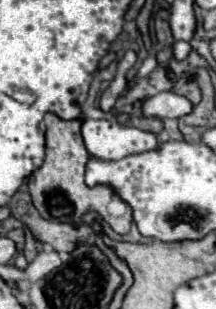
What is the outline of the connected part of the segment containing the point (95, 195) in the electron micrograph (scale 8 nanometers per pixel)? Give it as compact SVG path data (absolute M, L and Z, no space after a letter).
M52 113L44 117L46 123L46 159L40 169L36 169L28 179L28 189L32 195L32 203L38 213L48 221L68 221L70 225L82 225L82 217L88 211L96 211L114 231L126 235L132 225L132 211L126 207L110 187L90 189L84 183L84 169L90 159L82 133L80 121L64 121Z

